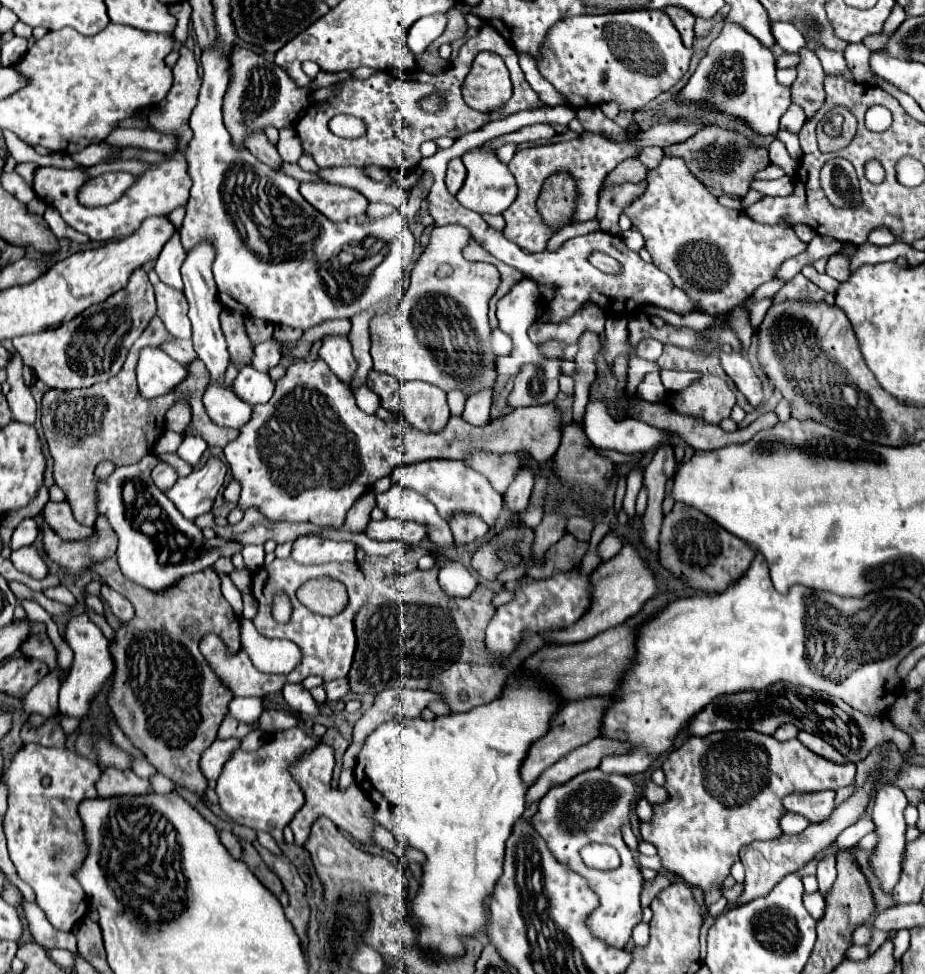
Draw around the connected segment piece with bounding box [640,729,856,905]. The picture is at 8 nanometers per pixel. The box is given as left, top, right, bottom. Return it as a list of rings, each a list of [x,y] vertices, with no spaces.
[[[746,729],[710,733],[706,737],[690,737],[682,747],[670,751],[666,761],[662,763],[662,771],[666,777],[664,789],[670,797],[664,803],[652,805],[654,815],[650,821],[640,821],[642,839],[658,849],[664,871],[682,877],[682,881],[690,887],[698,887],[704,893],[704,903],[712,905],[714,901],[718,901],[718,891],[714,887],[722,885],[730,875],[732,863],[740,859],[740,847],[752,841],[770,841],[782,835],[782,831],[778,829],[778,819],[786,813],[782,807],[782,799],[786,795],[846,787],[854,781],[856,765],[838,765],[826,761],[824,757],[804,747],[798,739],[780,743],[770,735]]]

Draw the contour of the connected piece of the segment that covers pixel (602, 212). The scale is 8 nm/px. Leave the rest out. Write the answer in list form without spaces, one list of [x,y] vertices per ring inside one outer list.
[[[634,183],[604,185],[600,189],[600,199],[598,199],[598,221],[602,225],[602,231],[608,231],[612,235],[620,235],[618,217],[644,191],[646,191],[646,185],[644,183],[640,183],[640,185],[634,185]]]

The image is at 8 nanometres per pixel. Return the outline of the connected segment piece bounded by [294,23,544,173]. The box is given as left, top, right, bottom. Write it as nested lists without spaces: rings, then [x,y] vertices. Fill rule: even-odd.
[[[486,23],[486,25],[480,27],[480,33],[478,33],[476,37],[468,39],[468,41],[460,47],[458,57],[452,59],[450,71],[444,71],[444,73],[414,71],[414,73],[410,73],[410,75],[404,75],[404,79],[400,79],[400,77],[394,75],[394,73],[380,71],[380,73],[376,73],[376,75],[372,75],[372,77],[368,77],[368,79],[346,79],[346,81],[338,87],[336,95],[334,95],[330,101],[324,101],[324,103],[318,103],[318,105],[314,105],[314,107],[308,107],[308,109],[304,111],[304,115],[296,121],[294,129],[296,129],[298,137],[302,139],[304,151],[314,157],[314,161],[316,161],[318,167],[340,167],[340,165],[364,167],[364,165],[376,165],[376,167],[382,167],[382,169],[388,169],[388,171],[404,171],[404,173],[406,173],[406,171],[418,167],[418,163],[420,163],[420,159],[422,159],[422,155],[420,155],[420,145],[422,145],[424,141],[434,141],[434,139],[438,139],[438,137],[460,139],[462,135],[466,135],[466,133],[470,133],[470,131],[478,131],[480,127],[484,127],[484,125],[490,123],[490,121],[506,119],[518,111],[524,111],[524,109],[540,109],[540,107],[544,107],[544,103],[538,99],[538,95],[534,93],[534,89],[526,83],[524,73],[518,63],[518,57],[516,57],[516,53],[512,51],[510,43],[508,43],[492,25]],[[480,51],[493,51],[500,55],[509,70],[513,84],[512,97],[504,105],[503,109],[494,111],[494,113],[490,113],[490,115],[488,115],[488,113],[474,111],[474,109],[468,109],[468,105],[464,103],[462,93],[460,93],[460,85],[462,85],[464,77],[468,75],[474,57],[476,57]],[[434,93],[444,95],[442,107],[440,107],[438,111],[434,111],[434,113],[422,111],[422,109],[418,107],[420,99],[424,99],[424,97],[428,97],[428,95],[434,95]],[[338,113],[350,113],[350,115],[354,115],[354,117],[360,117],[360,119],[366,123],[366,127],[368,127],[366,135],[360,137],[360,139],[342,139],[342,137],[336,137],[336,135],[328,129],[328,121],[330,121],[334,115],[338,115]]]

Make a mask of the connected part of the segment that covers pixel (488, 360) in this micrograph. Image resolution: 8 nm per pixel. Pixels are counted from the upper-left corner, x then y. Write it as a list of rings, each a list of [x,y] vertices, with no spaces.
[[[460,225],[434,227],[430,243],[420,255],[412,271],[410,289],[398,307],[384,315],[376,315],[370,321],[370,355],[374,359],[374,371],[394,375],[400,383],[420,379],[428,381],[442,391],[462,391],[466,397],[484,389],[496,393],[496,353],[490,345],[490,325],[488,325],[488,301],[500,285],[500,273],[488,263],[468,263],[462,257],[462,249],[468,244],[470,231]]]

